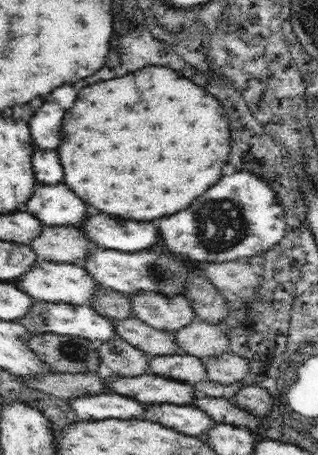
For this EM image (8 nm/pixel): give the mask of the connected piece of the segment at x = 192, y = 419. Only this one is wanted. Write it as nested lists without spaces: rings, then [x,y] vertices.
[[[151,404],[145,410],[145,420],[159,422],[175,428],[177,432],[189,436],[203,436],[213,428],[212,418],[193,406],[171,406],[171,404]]]

